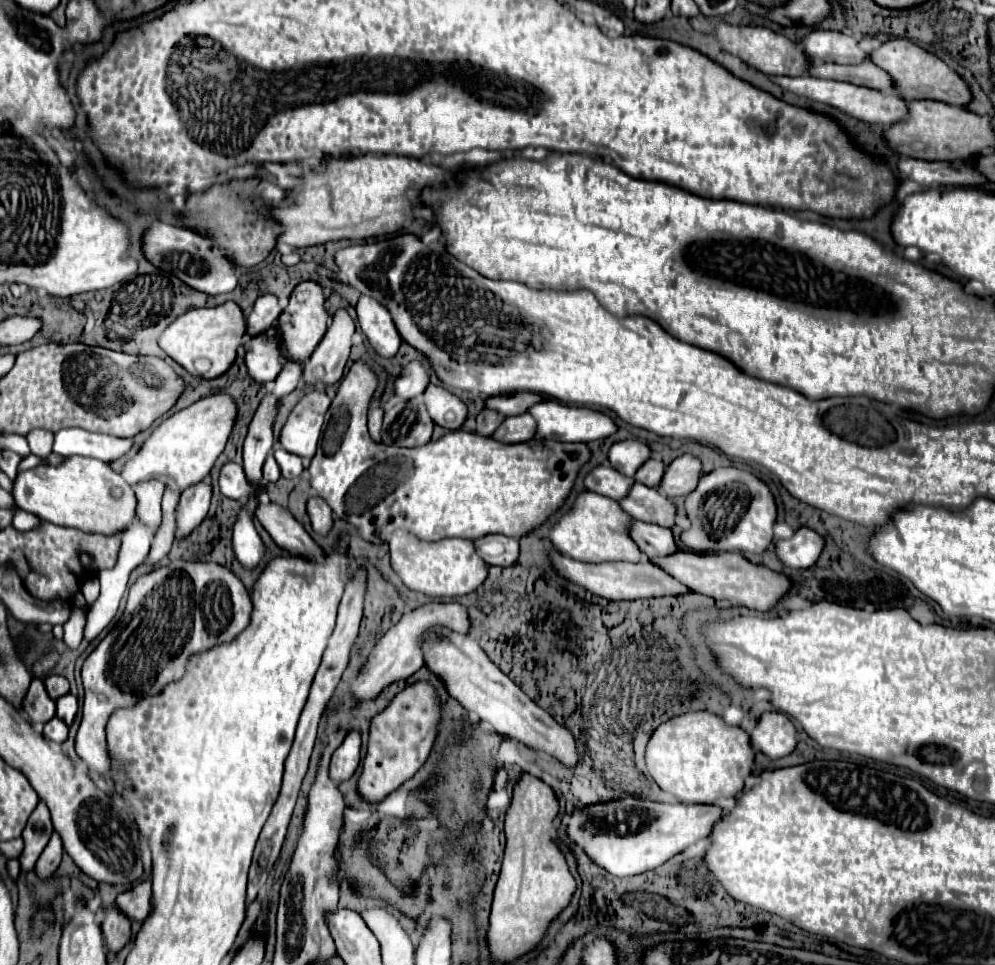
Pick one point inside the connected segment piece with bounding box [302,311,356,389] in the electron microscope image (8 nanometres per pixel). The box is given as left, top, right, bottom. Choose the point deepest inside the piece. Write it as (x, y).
(334, 348)

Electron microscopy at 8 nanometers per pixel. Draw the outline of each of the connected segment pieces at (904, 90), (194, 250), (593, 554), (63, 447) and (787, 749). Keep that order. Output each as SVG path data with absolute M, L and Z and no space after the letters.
M892 39L884 41L878 49L872 49L868 53L868 61L884 69L894 83L896 93L902 99L932 99L932 101L942 101L948 105L964 105L970 101L970 91L966 83L938 57L926 53L918 45L910 43L908 39Z
M154 223L144 235L144 253L156 267L176 273L176 277L186 281L186 285L192 285L196 291L204 291L208 295L230 293L238 285L236 267L228 257L220 255L210 241L210 237L202 237L190 229Z
M582 491L578 493L572 509L562 515L554 527L548 531L548 539L554 543L554 547L580 561L630 561L638 563L644 553L636 547L636 543L628 537L626 527L632 517L626 517L626 513L616 505L614 499L608 499L604 495Z
M68 427L54 433L52 451L62 457L82 455L82 457L92 457L110 463L122 457L124 453L128 453L130 447L132 447L132 439L120 439L112 435L92 433L80 427Z
M764 713L758 719L756 729L750 733L750 743L770 759L786 757L796 747L796 727L782 713Z

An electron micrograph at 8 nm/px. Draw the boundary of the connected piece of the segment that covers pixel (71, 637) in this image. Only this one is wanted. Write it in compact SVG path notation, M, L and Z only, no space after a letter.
M74 607L74 611L70 613L70 621L64 623L64 643L70 649L76 649L84 637L84 619L86 619L84 609L86 607Z

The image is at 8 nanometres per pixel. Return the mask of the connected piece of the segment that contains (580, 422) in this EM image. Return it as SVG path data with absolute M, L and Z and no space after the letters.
M540 401L540 403L534 403L528 409L528 413L536 421L538 437L558 437L558 441L590 443L590 441L610 437L612 433L616 433L616 425L608 415L604 415L600 411L592 411L588 407L574 407L574 405L564 405L558 401Z

